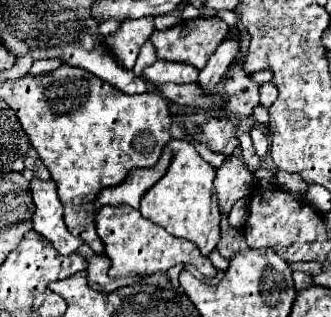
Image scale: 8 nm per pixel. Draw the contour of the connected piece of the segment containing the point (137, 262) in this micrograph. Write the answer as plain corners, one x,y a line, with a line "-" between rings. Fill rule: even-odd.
126,204
122,206
102,206
96,216
96,230
98,236
104,242
104,252
110,258
112,266
108,270
110,278
130,276
130,274
156,274
166,272
174,264
192,264
202,276
212,280
216,276
216,268
212,266
210,258
204,258
200,250
190,244
190,240
180,240
166,230
162,230
158,224
150,222
140,214
140,210
130,208

